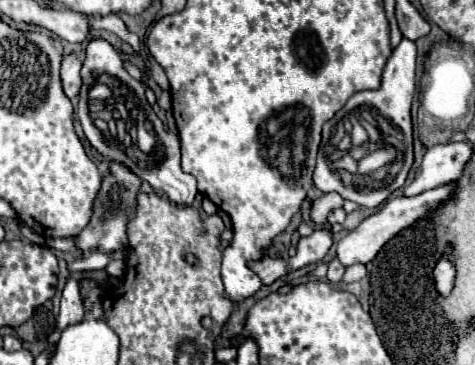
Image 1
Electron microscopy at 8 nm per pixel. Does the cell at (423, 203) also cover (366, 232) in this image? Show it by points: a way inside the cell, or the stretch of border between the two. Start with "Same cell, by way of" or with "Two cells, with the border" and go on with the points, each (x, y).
Same cell, by way of (385, 212)

